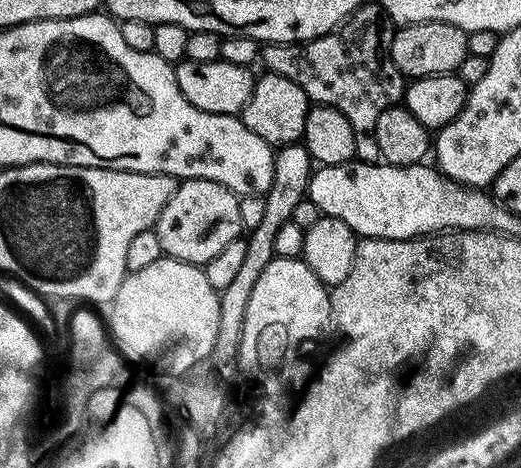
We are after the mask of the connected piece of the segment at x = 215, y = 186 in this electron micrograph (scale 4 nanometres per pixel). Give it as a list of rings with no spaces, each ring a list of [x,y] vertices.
[[[183,179],[160,213],[156,230],[163,256],[185,263],[205,265],[231,241],[243,238],[239,196],[224,185],[207,179]]]

